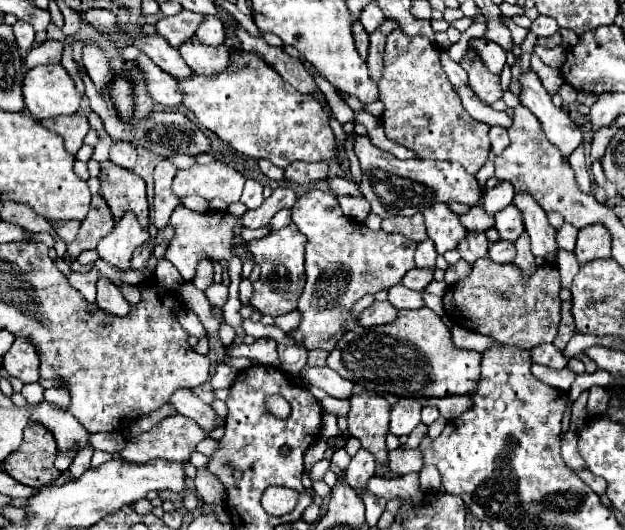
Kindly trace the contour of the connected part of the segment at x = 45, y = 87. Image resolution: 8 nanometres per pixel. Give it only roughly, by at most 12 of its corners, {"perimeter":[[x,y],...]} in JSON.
{"perimeter":[[62,66],[26,72],[36,120],[76,114],[82,96]]}

